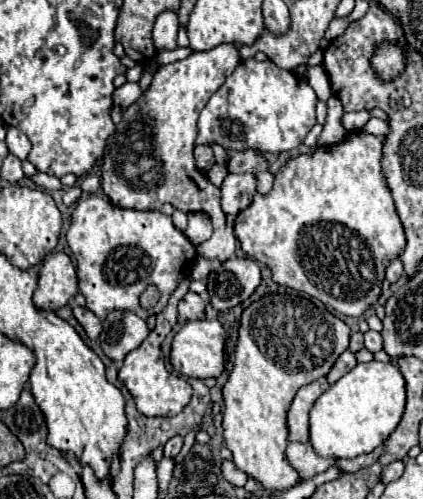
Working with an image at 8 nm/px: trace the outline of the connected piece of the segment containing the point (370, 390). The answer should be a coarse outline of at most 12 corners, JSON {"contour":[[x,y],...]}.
{"contour":[[358,363],[314,403],[322,457],[372,453],[404,415],[396,363]]}

